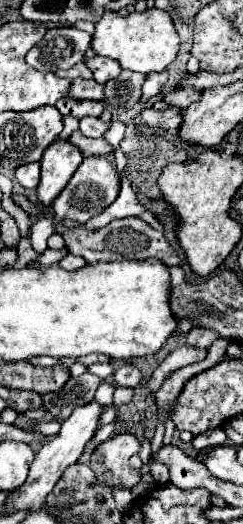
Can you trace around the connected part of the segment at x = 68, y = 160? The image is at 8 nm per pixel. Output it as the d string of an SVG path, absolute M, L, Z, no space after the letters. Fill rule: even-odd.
M58 139L52 147L46 147L42 155L42 179L38 185L38 201L42 205L50 205L64 185L70 181L78 165L82 163L84 155L78 147L72 147L66 139Z

